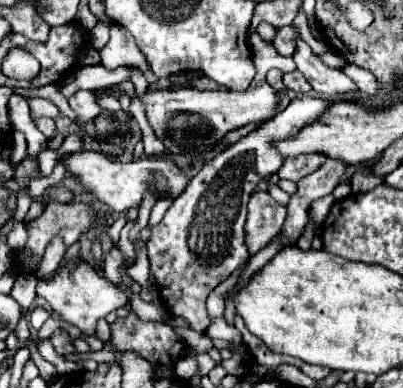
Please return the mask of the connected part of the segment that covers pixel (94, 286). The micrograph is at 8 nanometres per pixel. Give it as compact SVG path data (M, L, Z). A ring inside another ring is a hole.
M72 263L70 269L62 269L52 281L40 281L36 289L38 289L38 295L52 305L60 321L66 321L78 327L84 335L92 335L92 337L96 337L96 323L100 319L104 319L110 311L128 303L126 293L122 293L116 285L106 281L86 263Z

